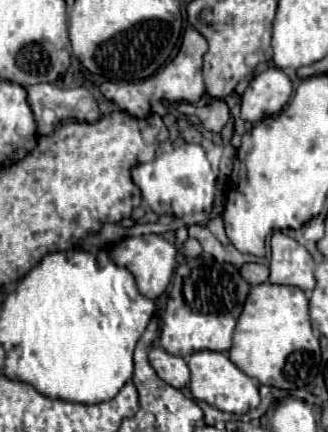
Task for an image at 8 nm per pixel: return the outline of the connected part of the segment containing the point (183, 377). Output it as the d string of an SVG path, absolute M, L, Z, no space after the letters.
M153 347L149 351L149 361L165 383L169 383L177 389L181 389L189 383L189 367L183 357L175 357L175 355L165 353L165 349L161 349L161 347Z

